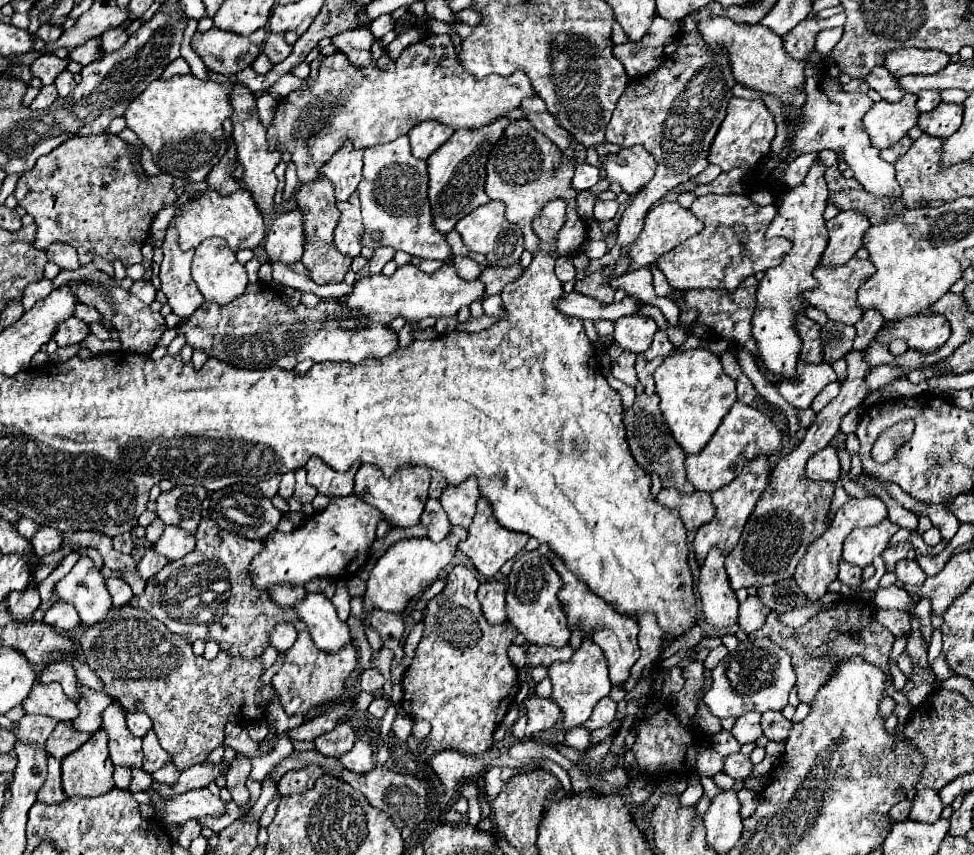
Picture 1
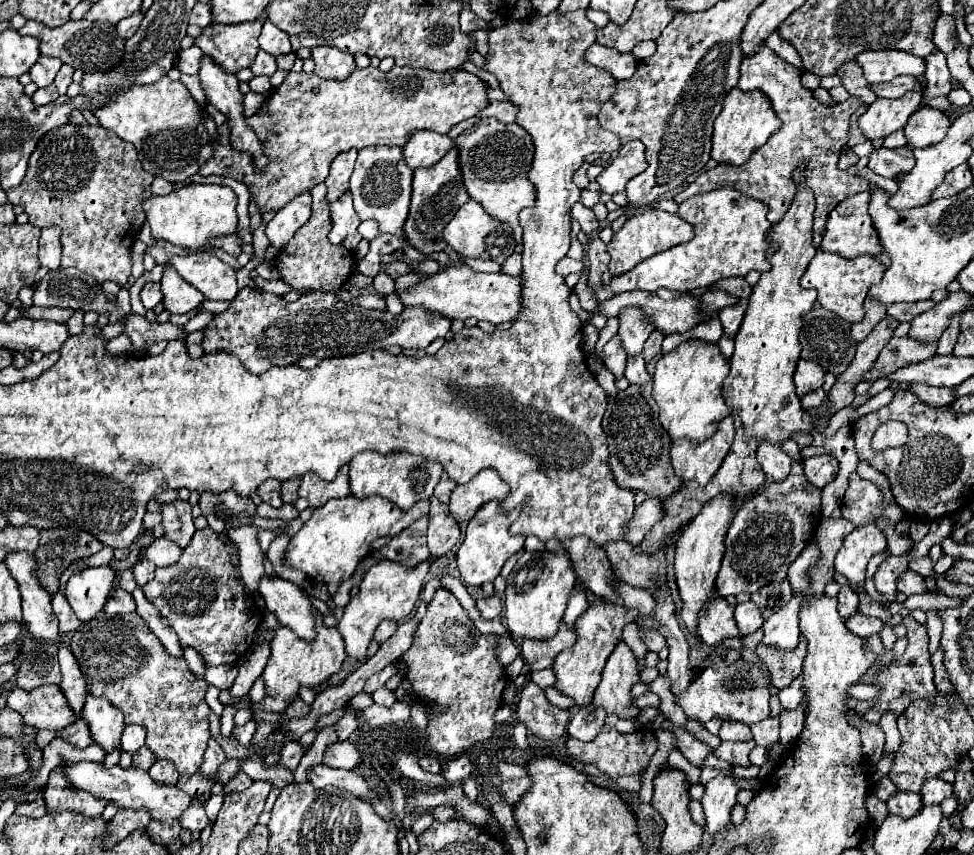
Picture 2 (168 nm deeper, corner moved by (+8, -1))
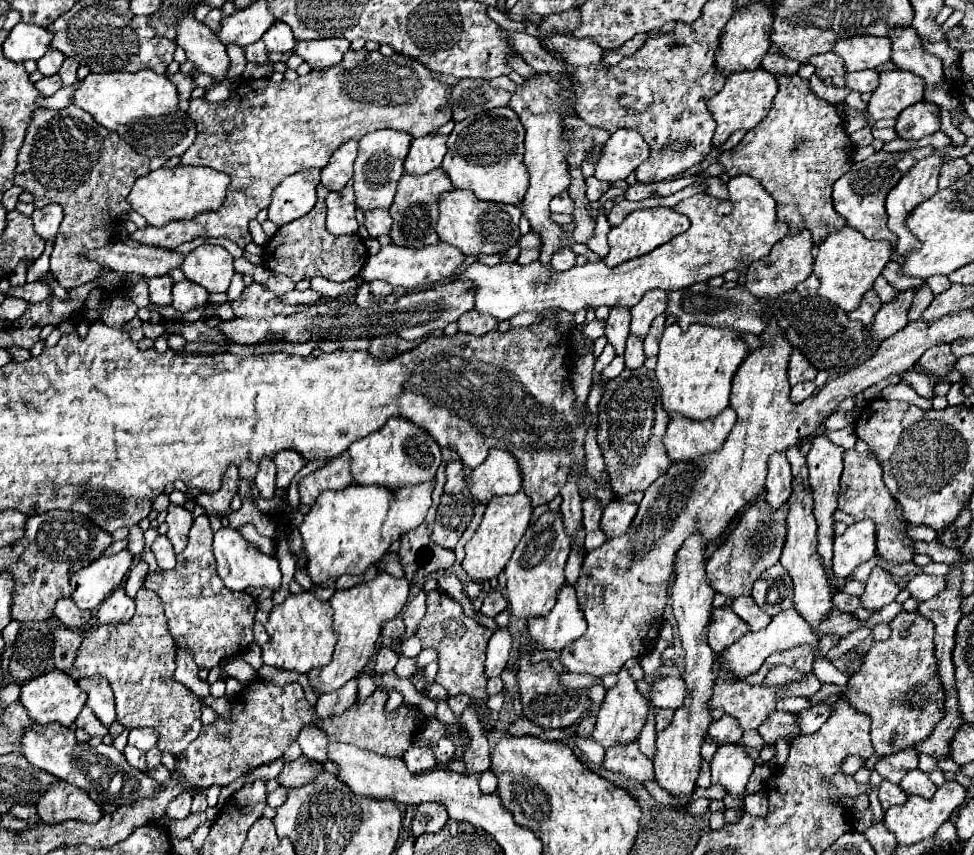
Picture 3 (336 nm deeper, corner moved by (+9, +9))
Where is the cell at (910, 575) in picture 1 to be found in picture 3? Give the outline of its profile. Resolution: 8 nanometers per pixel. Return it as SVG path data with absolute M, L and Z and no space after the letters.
M926 573L910 577L906 583L906 589L910 591L910 595L918 601L928 601L936 593L940 593L944 587L946 587L944 577L934 577L934 575L926 575Z

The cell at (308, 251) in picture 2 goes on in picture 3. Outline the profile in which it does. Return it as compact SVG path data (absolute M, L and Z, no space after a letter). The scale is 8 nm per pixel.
M318 185L318 203L314 205L314 209L308 215L284 225L282 229L278 229L278 233L272 239L268 239L262 253L262 261L266 269L270 269L272 273L288 275L292 281L312 279L320 275L338 283L354 279L360 273L360 269L364 267L368 259L368 251L362 239L358 235L334 237L326 231L326 195L328 193L330 191L324 185Z

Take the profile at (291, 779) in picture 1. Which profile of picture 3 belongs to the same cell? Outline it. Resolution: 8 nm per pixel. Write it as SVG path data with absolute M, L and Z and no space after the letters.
M356 679L348 681L346 685L342 685L336 691L320 695L320 699L316 703L316 715L318 715L318 719L336 717L340 713L346 713L354 703L356 703Z

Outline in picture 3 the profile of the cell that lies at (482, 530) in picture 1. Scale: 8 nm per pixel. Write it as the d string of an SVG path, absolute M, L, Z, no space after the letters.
M522 491L516 493L516 495L492 497L492 501L486 505L482 523L478 525L474 537L464 547L466 557L462 561L462 567L464 567L464 571L468 573L468 577L472 581L484 581L484 579L498 577L498 573L508 563L514 547L518 545L520 537L524 535L524 531L528 527L528 521L530 521L530 515L532 515L530 499Z

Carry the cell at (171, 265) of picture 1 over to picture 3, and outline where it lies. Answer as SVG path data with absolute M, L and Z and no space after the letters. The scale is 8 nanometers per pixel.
M188 279L174 283L172 289L172 307L180 313L188 313L190 309L204 305L208 301L208 291L200 289L200 285L192 285Z

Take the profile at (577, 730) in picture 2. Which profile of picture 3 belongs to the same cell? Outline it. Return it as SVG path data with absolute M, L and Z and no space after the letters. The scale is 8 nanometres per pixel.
M588 713L578 725L576 725L576 735L578 737L588 737L592 735L592 729L596 727L596 715L594 713Z

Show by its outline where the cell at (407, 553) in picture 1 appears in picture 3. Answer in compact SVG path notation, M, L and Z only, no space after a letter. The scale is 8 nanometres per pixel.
M380 571L370 583L360 583L350 589L336 591L332 595L330 605L334 609L334 629L338 631L336 651L328 665L312 669L308 673L312 687L320 695L342 687L346 681L350 681L364 669L368 659L376 653L376 645L380 641L380 625L388 619L394 619L402 611L402 607L408 601L408 593L410 593L410 581L406 581L404 577L396 579L390 573Z

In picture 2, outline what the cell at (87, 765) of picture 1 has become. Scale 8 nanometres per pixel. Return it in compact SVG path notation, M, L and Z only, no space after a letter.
M55 769L49 775L49 781L43 791L43 799L45 799L47 813L71 811L83 817L99 817L105 809L105 803L93 799L93 795L89 795L87 791L77 791L75 787L69 787L65 775L61 775L61 771Z

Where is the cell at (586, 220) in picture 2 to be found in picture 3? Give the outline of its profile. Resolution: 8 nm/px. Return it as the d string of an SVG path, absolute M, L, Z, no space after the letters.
M564 191L564 193L560 193L558 197L554 197L552 201L550 201L550 209L552 209L552 213L574 213L574 209L576 209L576 203L568 197L568 193Z

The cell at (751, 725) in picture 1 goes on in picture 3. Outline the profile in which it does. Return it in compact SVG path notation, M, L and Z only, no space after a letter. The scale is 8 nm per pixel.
M724 715L722 719L718 719L718 721L714 721L714 723L710 725L708 733L710 733L714 739L718 739L720 743L738 743L738 741L742 739L742 733L744 733L744 731L740 729L740 725L738 725L738 721L736 721L734 717Z

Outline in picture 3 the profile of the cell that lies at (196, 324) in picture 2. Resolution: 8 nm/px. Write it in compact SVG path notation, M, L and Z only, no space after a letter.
M236 272L232 278L228 290L226 291L228 302L232 302L240 298L244 288L243 274Z

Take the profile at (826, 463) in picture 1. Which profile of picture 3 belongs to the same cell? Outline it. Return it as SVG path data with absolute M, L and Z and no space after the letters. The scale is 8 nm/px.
M818 435L814 441L812 441L812 447L806 455L806 461L808 461L808 469L810 469L810 485L812 485L812 495L814 495L814 517L818 521L818 551L824 559L824 569L828 573L830 565L832 565L832 539L834 539L834 519L832 519L832 513L836 511L836 497L838 497L838 491L840 491L840 475L842 475L842 453L844 449L834 445L832 441L828 441L824 435Z

